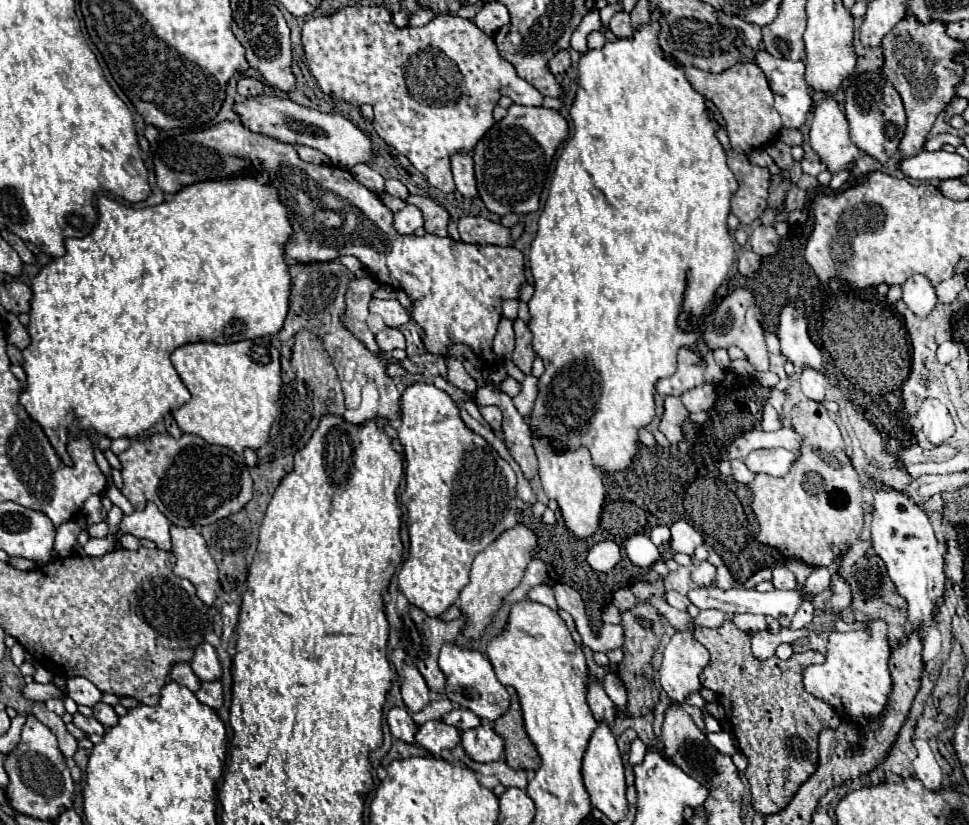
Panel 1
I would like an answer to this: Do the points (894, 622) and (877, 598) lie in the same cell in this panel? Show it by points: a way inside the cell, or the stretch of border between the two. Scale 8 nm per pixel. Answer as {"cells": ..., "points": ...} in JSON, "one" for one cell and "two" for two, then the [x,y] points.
{"cells":"one","points":[[887,609]]}

